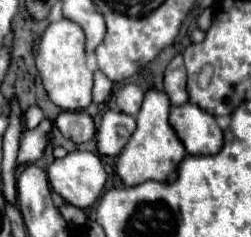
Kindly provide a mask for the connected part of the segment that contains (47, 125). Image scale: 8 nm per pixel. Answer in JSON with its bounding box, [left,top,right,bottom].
[18,120,52,164]

